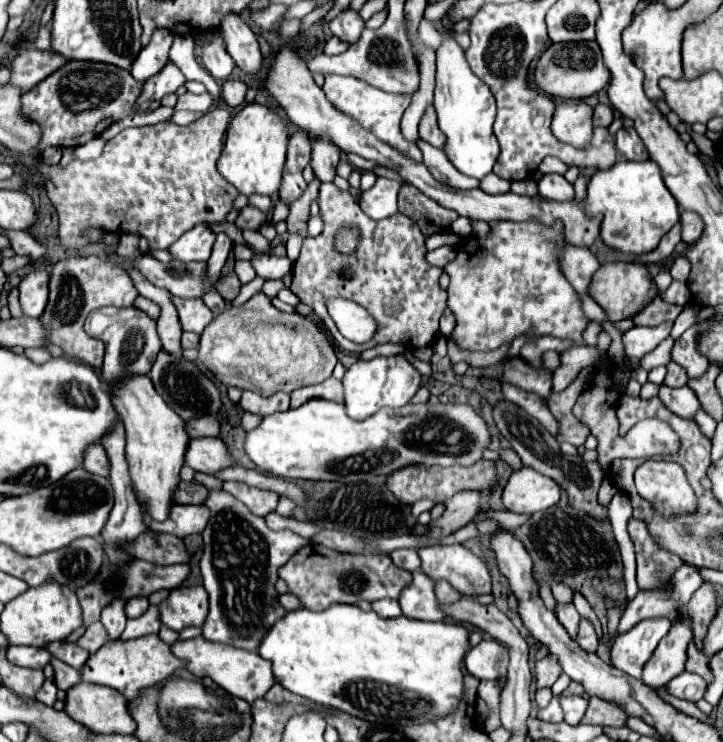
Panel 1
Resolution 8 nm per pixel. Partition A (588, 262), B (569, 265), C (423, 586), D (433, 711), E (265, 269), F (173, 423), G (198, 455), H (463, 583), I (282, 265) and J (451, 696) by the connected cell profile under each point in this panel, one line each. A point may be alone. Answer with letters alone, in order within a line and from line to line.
A B
C
D J
E I
F
G
H

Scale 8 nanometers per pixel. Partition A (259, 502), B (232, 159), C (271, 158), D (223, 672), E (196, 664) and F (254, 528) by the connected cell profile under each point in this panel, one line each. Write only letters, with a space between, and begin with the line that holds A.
A
B C
D E
F

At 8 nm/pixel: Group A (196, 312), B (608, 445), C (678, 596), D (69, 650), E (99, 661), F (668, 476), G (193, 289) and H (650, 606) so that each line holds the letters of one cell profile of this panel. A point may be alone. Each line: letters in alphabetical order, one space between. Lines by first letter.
A
B
C H
D
E
F
G

